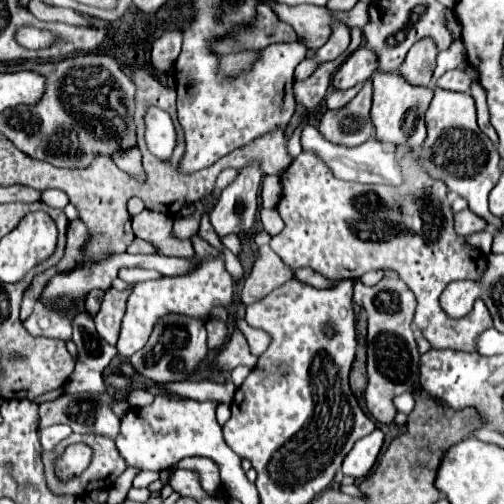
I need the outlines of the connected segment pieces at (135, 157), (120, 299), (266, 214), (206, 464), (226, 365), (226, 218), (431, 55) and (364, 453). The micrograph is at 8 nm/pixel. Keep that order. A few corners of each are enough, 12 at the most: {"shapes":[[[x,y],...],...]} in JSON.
{"shapes":[[[128,148],[112,154],[112,160],[128,174],[142,176],[140,150]],[[106,290],[96,330],[116,344],[126,312],[128,290]],[[262,208],[260,220],[268,234],[278,234],[284,222],[276,210]],[[186,458],[180,468],[198,470],[206,492],[220,490],[220,468],[214,460]],[[234,328],[232,338],[216,356],[216,366],[234,370],[254,366],[244,336]],[[246,164],[210,212],[218,236],[254,224],[264,172]],[[432,40],[410,48],[400,74],[410,84],[428,86],[438,48]],[[376,428],[354,444],[342,472],[356,480],[368,476],[384,444]]]}

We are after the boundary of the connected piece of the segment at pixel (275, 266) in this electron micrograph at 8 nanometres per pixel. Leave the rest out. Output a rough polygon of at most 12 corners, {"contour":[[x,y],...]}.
{"contour":[[264,245],[244,280],[242,302],[254,304],[292,278]]}

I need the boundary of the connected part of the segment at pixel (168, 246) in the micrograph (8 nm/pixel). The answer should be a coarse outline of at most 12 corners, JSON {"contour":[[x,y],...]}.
{"contour":[[139,214],[135,236],[153,243],[158,253],[190,258],[190,239],[172,235],[173,217]]}

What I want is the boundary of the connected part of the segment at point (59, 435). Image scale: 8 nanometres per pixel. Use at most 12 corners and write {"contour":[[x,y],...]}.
{"contour":[[66,424],[50,426],[48,448],[52,450],[60,440],[70,436]]}

